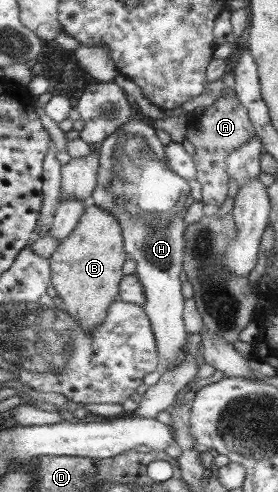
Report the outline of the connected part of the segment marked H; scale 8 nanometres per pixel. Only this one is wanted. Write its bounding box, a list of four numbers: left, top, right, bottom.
[89,116,192,372]

